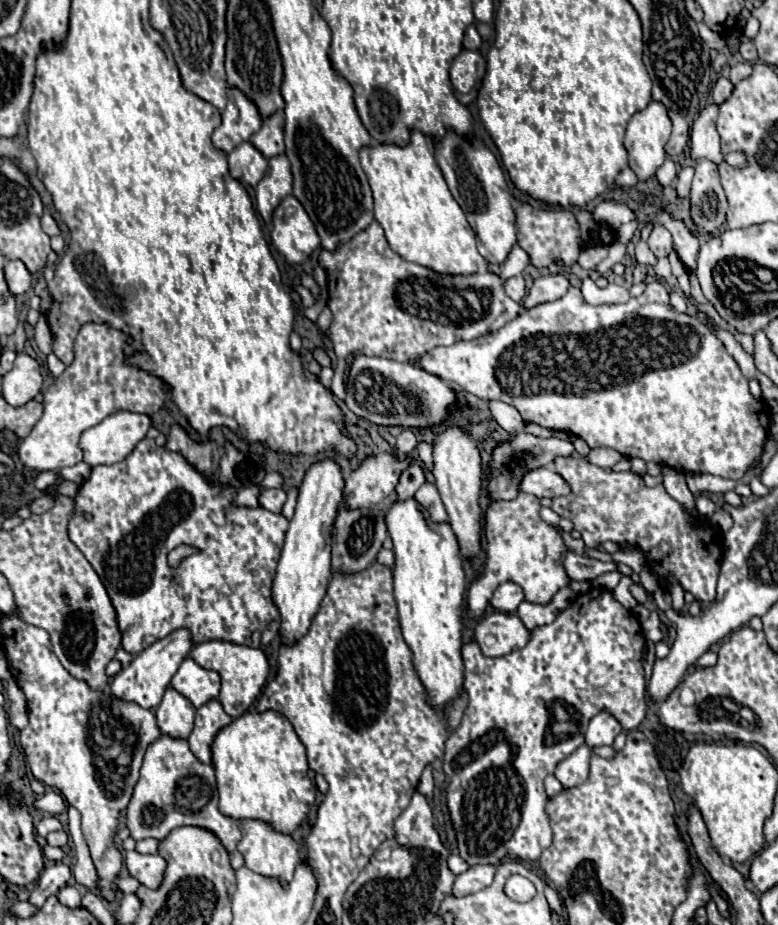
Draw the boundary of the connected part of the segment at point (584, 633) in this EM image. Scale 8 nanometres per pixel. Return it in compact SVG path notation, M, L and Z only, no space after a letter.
M592 588L588 594L578 596L566 610L562 610L554 622L538 626L532 630L530 642L520 648L510 652L508 656L500 658L486 658L476 642L464 644L462 656L464 656L464 668L466 668L466 678L464 678L464 690L468 694L468 706L464 710L464 718L460 726L450 734L446 740L446 758L444 758L444 774L448 778L448 808L450 808L450 818L456 828L456 838L458 838L458 850L460 856L470 864L498 864L506 856L516 856L520 860L538 860L540 854L550 846L552 842L552 830L548 824L548 816L544 810L544 804L548 800L546 790L544 790L544 778L554 772L556 764L570 756L580 744L584 744L584 732L588 728L588 722L598 714L598 712L610 712L620 726L630 732L640 726L646 714L646 702L644 702L644 670L642 670L642 652L644 652L644 636L638 618L634 612L626 610L610 590L598 590Z

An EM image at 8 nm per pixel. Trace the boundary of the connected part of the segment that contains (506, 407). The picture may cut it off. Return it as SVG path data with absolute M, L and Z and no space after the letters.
M492 402L492 404L490 404L490 412L492 412L494 420L496 420L506 432L522 432L522 430L524 430L524 420L520 420L520 414L518 414L516 408L512 408L510 404Z

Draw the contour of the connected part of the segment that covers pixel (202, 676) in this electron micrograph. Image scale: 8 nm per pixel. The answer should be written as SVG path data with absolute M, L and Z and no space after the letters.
M186 658L178 672L172 676L170 686L182 696L186 696L194 708L200 708L212 698L218 698L220 678L216 672L204 670L194 660Z

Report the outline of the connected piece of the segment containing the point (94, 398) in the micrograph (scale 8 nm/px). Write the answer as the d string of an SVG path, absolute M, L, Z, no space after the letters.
M86 324L80 330L74 346L74 362L44 392L44 414L18 446L22 466L30 468L36 476L40 472L74 466L82 460L78 440L84 430L100 424L116 412L136 410L138 414L154 414L160 410L166 400L168 386L148 372L126 366L124 346L126 336L120 330L108 328L108 324Z

